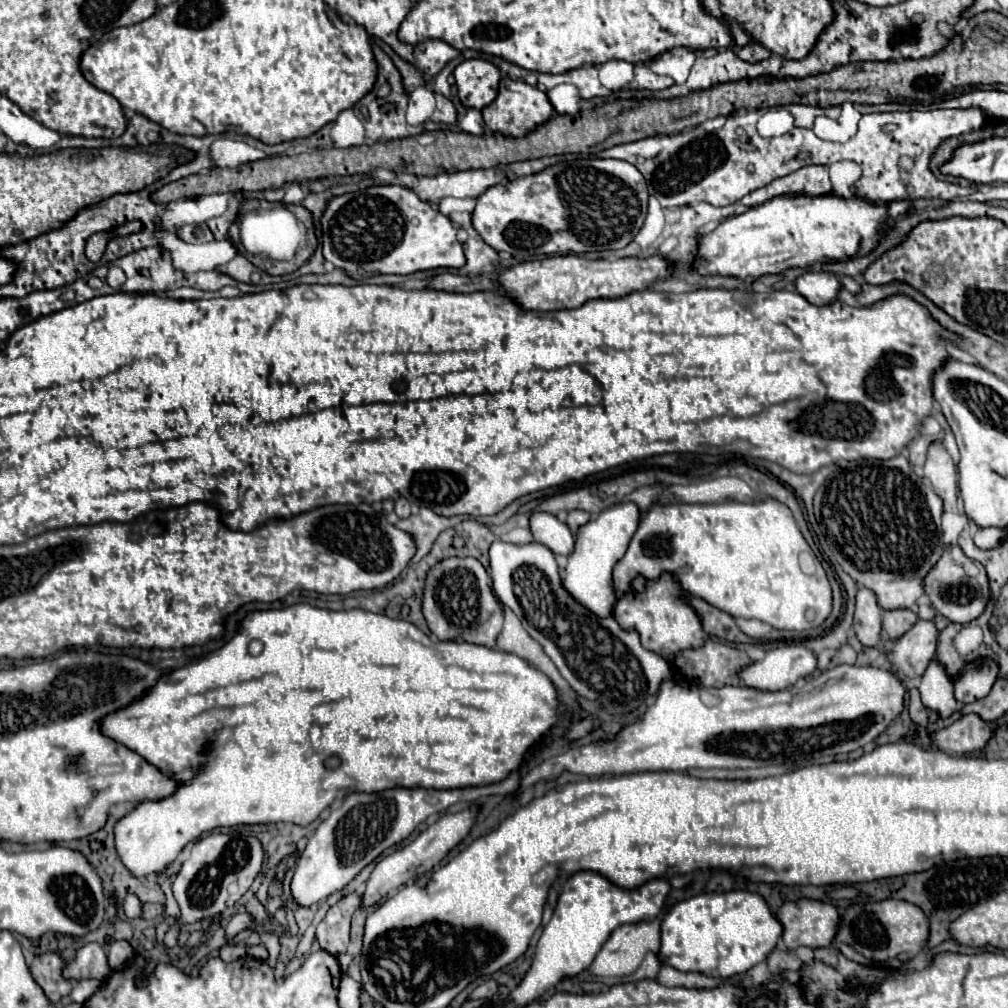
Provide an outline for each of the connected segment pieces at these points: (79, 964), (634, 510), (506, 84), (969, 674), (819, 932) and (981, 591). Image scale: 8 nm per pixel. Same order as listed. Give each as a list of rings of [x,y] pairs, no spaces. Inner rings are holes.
[[[86,943],[80,947],[72,959],[68,959],[68,967],[64,967],[64,975],[68,979],[106,979],[110,975],[110,967],[106,961],[106,949],[98,943]]]
[[[620,503],[602,511],[596,519],[584,523],[576,533],[576,547],[568,555],[568,565],[564,569],[564,589],[588,611],[600,617],[610,617],[612,607],[616,603],[614,587],[612,587],[612,569],[624,557],[624,551],[638,529],[640,509],[634,503]]]
[[[504,77],[500,81],[498,97],[488,107],[482,109],[486,127],[496,133],[510,135],[510,137],[526,135],[528,131],[532,131],[534,127],[544,123],[552,113],[554,113],[554,107],[552,107],[552,103],[548,103],[548,95],[544,91],[540,91],[538,87],[532,87],[524,81],[514,81],[510,77]]]
[[[982,661],[982,667],[978,663],[968,663],[958,679],[954,681],[954,697],[958,703],[974,703],[982,697],[986,697],[996,681],[998,669],[992,661]]]
[[[800,899],[800,901],[786,901],[778,911],[776,911],[776,919],[782,923],[784,931],[782,931],[782,941],[788,949],[796,949],[796,947],[810,947],[810,949],[818,949],[818,947],[828,947],[838,931],[838,911],[836,907],[822,903],[822,901],[814,901],[814,899]]]
[[[946,545],[938,563],[924,577],[924,595],[930,599],[930,605],[940,615],[944,615],[948,621],[964,625],[976,619],[984,611],[990,599],[988,577],[984,567],[978,561],[968,559],[958,545]]]

